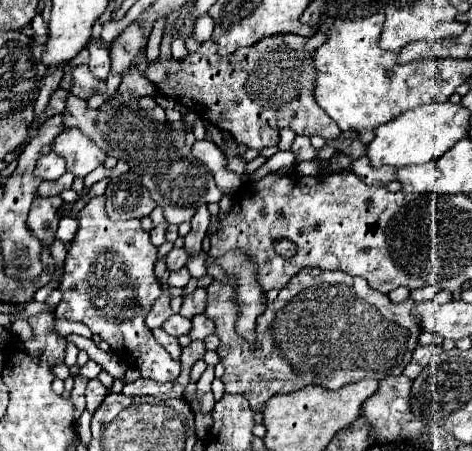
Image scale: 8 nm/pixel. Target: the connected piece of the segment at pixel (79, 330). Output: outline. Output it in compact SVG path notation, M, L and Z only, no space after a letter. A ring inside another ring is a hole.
M55 318L53 330L55 330L55 334L61 336L61 338L67 338L69 334L79 334L79 336L91 338L91 330L87 330L87 326L77 324L77 322L67 322L67 320L61 320L61 318Z

